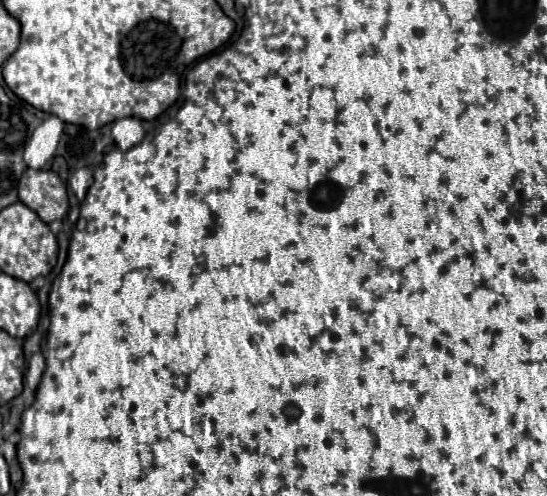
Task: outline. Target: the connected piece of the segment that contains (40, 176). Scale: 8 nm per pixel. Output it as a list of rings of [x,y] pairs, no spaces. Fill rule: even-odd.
[[[27,169],[19,179],[19,201],[33,209],[45,223],[63,219],[69,209],[65,183],[53,171]]]

